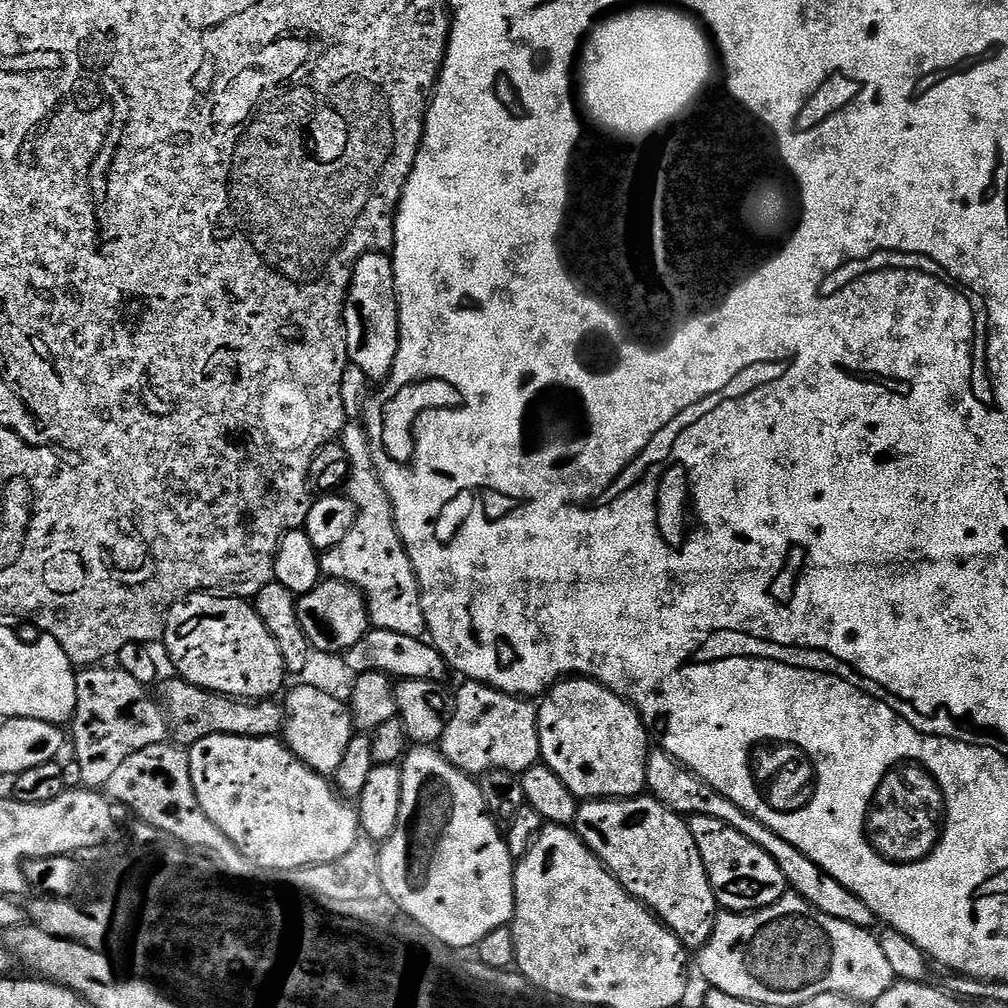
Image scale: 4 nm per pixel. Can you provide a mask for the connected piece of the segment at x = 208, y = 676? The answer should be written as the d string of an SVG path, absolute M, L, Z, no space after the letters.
M191 592L168 612L164 621L163 644L176 667L175 675L208 692L259 702L275 697L275 692L284 684L286 665L278 642L270 634L270 630L266 630L266 622L262 622L255 607L247 599L238 596Z

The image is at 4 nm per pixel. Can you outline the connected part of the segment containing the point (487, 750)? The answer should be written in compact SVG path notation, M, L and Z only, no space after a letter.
M468 680L454 692L454 703L444 737L438 741L438 751L454 767L473 778L499 768L522 774L540 760L537 711L537 705L531 699L512 696L489 684Z

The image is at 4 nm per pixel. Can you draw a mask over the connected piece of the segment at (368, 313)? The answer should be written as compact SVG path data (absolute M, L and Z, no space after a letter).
M368 252L356 263L348 296L344 299L342 323L351 367L361 368L375 382L387 380L400 341L400 302L396 299L396 279L391 255Z

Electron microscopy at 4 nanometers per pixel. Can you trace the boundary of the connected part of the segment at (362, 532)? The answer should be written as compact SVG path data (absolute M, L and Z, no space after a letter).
M345 423L342 445L349 462L346 495L356 507L356 521L354 526L350 526L350 534L346 534L338 546L320 552L320 571L329 580L353 584L364 595L372 628L394 630L394 634L421 638L428 627L420 601L418 578L410 562L410 554L396 529L392 503L376 473L368 434L359 423Z

